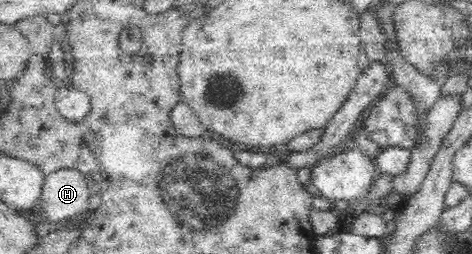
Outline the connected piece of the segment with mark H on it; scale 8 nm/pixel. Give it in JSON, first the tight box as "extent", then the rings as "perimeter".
{"extent":[41,169,90,222],"perimeter":[[[59,169],[46,176],[41,207],[49,222],[64,222],[90,210],[89,181],[75,169]]]}

